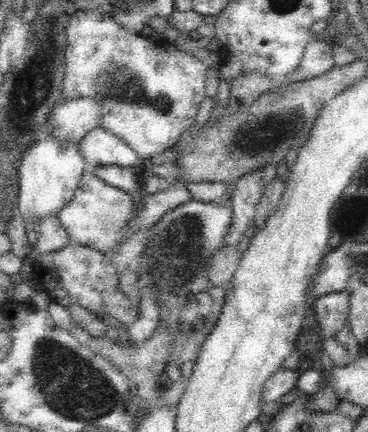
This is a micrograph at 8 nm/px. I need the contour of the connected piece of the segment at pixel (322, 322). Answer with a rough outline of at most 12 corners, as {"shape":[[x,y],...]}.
{"shape":[[350,289],[313,302],[323,340],[348,320]]}

